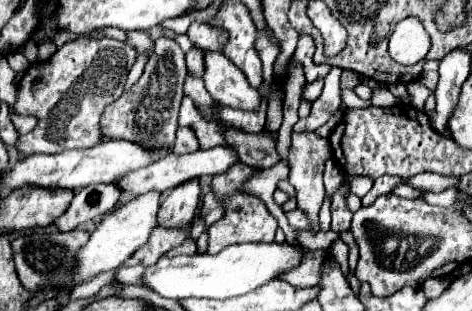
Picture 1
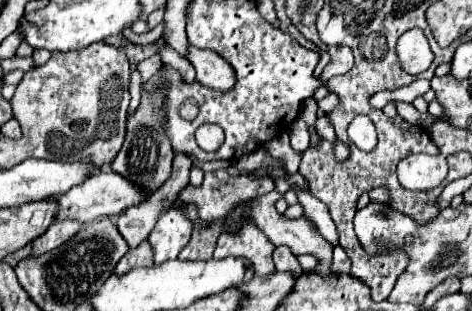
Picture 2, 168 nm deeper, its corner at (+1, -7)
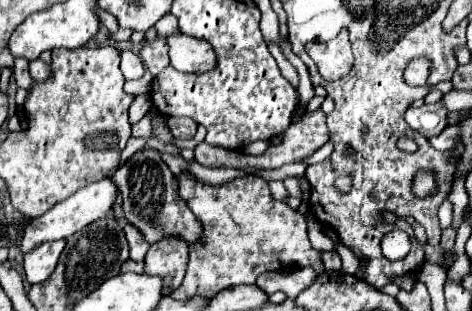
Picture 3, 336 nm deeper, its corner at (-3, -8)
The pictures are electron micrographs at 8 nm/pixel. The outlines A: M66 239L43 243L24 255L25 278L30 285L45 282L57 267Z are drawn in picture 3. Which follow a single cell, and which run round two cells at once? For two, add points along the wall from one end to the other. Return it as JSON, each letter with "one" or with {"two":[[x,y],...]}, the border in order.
{"A":"one"}

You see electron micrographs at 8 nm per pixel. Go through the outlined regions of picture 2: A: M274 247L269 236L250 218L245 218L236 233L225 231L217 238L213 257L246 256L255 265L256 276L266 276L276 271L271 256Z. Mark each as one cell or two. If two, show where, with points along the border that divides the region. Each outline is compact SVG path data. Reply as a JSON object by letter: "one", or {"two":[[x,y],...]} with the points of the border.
{"A":"one"}

